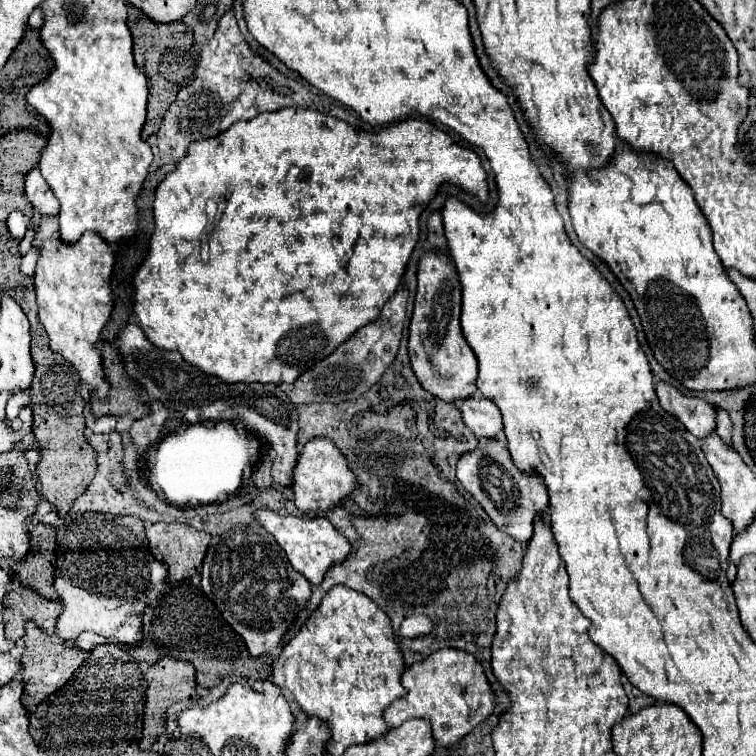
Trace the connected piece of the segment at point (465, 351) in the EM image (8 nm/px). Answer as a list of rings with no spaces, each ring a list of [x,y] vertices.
[[[430,250],[420,258],[416,278],[418,292],[408,338],[412,370],[418,376],[424,390],[446,402],[456,402],[474,396],[478,392],[476,388],[478,362],[460,328],[462,286],[458,280],[458,270],[448,254],[440,250]]]

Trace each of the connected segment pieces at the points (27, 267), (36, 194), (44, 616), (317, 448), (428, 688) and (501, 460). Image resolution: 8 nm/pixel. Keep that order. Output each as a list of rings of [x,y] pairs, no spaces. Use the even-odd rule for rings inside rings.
[[[30,248],[30,252],[22,258],[20,270],[22,270],[24,276],[32,276],[32,274],[34,274],[34,268],[36,268],[36,256],[38,256],[38,250],[32,250],[32,248]]]
[[[32,168],[26,174],[24,192],[26,192],[26,198],[30,198],[34,210],[38,210],[40,214],[58,214],[58,200],[54,198],[52,190],[48,188],[38,168]]]
[[[14,586],[4,596],[4,630],[6,638],[16,642],[24,634],[24,624],[30,620],[40,630],[54,634],[56,632],[56,618],[62,612],[62,604],[58,600],[48,600],[36,594],[30,588]]]
[[[316,436],[304,444],[302,454],[298,456],[298,462],[294,466],[292,474],[292,502],[298,506],[302,512],[318,512],[318,510],[328,510],[334,504],[342,502],[346,494],[354,488],[356,478],[350,474],[346,460],[342,458],[342,452],[324,436]]]
[[[444,648],[422,662],[414,662],[404,670],[402,686],[406,686],[406,694],[384,710],[386,726],[396,728],[410,718],[426,718],[432,724],[432,736],[438,746],[456,744],[494,710],[494,694],[490,684],[486,692],[482,664],[462,650]]]
[[[506,438],[478,440],[478,446],[474,450],[460,454],[456,478],[474,496],[474,500],[480,502],[480,506],[486,510],[486,514],[502,532],[512,534],[522,544],[530,540],[534,516],[540,516],[544,512],[548,504],[548,492],[542,476],[538,476],[536,472],[524,474],[512,462]]]

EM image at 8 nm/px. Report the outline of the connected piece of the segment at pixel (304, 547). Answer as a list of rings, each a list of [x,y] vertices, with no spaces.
[[[258,508],[254,518],[262,528],[266,528],[276,538],[294,570],[304,574],[310,584],[320,584],[326,570],[332,564],[346,558],[346,554],[352,550],[350,542],[334,530],[332,522],[326,516],[292,516],[292,514],[276,514],[270,508]]]

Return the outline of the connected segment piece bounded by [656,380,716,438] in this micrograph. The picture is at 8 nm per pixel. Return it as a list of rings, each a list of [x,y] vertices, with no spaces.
[[[664,380],[656,384],[656,396],[662,408],[678,416],[680,422],[686,426],[686,430],[690,430],[694,436],[704,438],[716,428],[716,422],[714,422],[716,412],[706,400],[698,396],[688,396]]]

